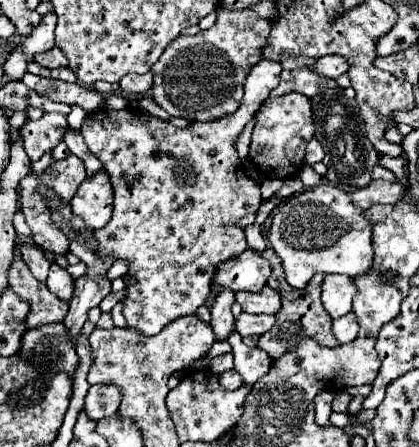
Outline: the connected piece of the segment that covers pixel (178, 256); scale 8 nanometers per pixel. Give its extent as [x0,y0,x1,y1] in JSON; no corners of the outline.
[80,62,280,336]

